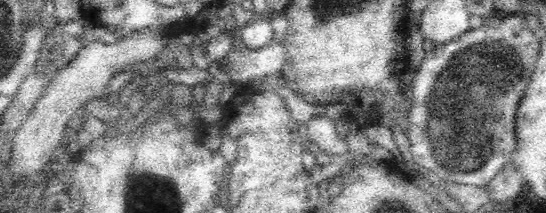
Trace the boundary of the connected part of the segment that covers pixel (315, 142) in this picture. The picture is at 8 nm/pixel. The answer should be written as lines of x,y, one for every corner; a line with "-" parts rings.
319,111
315,113
305,124
306,141
311,149
318,149
337,156
337,154
345,154
349,151
346,139
337,137
334,129
333,120
321,114

